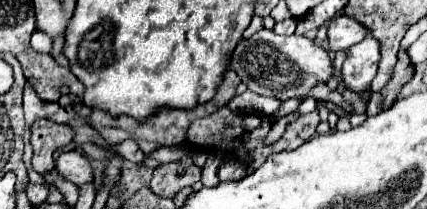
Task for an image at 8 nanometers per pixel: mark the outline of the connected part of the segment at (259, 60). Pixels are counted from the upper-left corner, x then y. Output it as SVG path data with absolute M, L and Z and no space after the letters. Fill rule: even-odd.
M260 29L250 39L242 39L230 59L230 69L258 95L272 95L276 99L306 99L316 81L328 81L332 75L332 61L324 47L316 45L304 35L278 35L272 29Z

